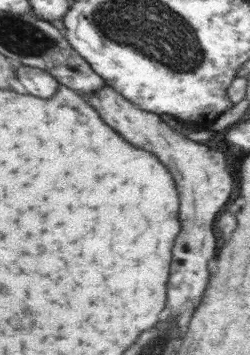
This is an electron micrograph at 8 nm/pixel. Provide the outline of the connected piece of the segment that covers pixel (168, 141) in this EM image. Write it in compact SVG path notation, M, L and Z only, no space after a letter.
M108 84L101 91L91 93L89 101L99 111L99 115L102 115L115 131L121 133L123 139L135 147L155 153L162 163L170 168L175 181L179 183L183 231L179 235L179 243L175 245L177 253L170 275L170 285L167 287L166 316L180 318L179 315L194 310L203 298L207 285L207 263L215 257L215 237L211 233L211 225L219 209L227 203L229 193L233 191L233 179L225 169L223 153L213 151L204 144L197 145L189 141L187 136L171 129L159 114L135 105Z

